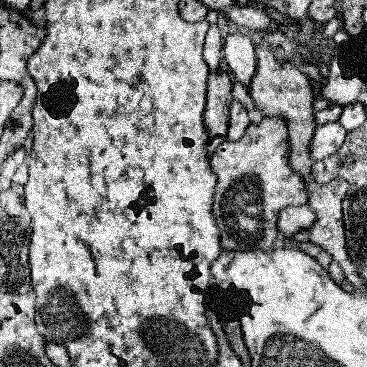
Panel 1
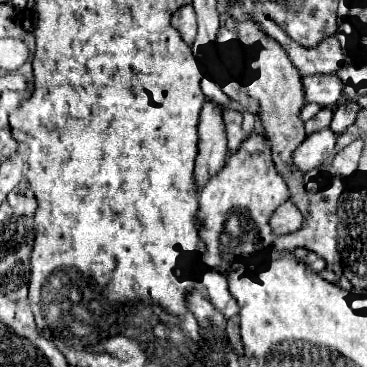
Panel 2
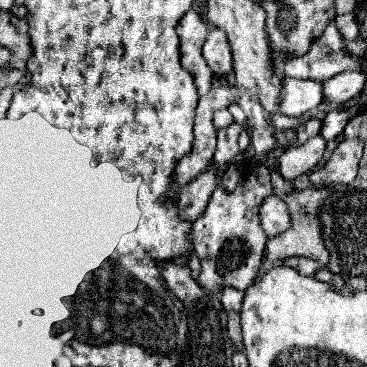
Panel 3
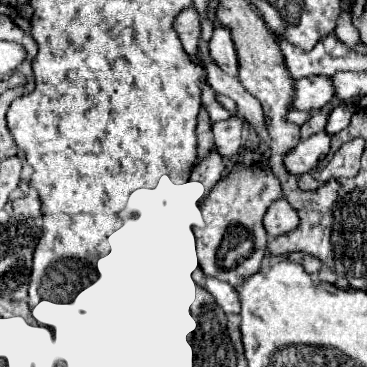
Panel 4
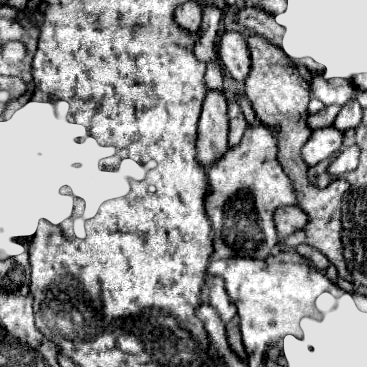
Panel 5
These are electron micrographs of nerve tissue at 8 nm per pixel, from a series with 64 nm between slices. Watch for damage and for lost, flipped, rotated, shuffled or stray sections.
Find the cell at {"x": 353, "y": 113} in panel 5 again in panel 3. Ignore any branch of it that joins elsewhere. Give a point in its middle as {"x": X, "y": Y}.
{"x": 334, "y": 124}

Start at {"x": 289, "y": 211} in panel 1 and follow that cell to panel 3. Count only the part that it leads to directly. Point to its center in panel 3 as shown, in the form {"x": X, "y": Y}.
{"x": 274, "y": 216}

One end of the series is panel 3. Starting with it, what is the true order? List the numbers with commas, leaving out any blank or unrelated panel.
3, 4, 2, 5, 1

